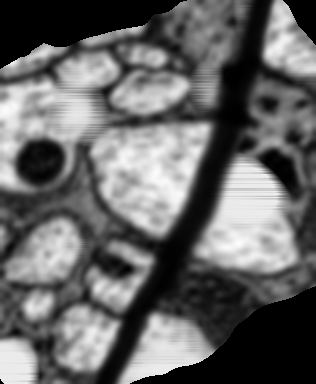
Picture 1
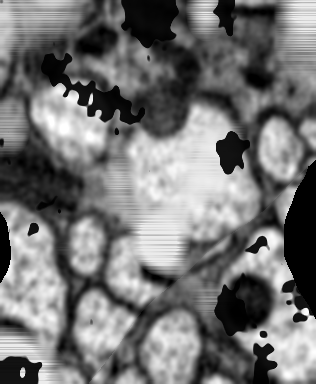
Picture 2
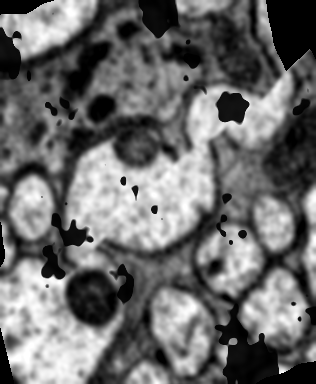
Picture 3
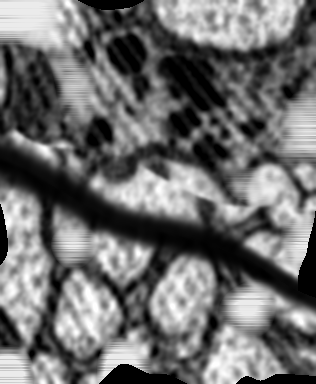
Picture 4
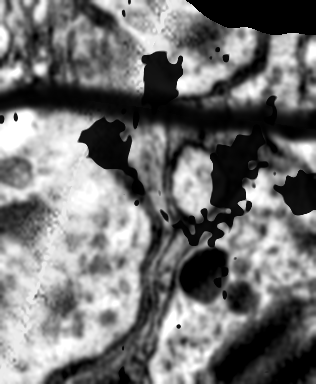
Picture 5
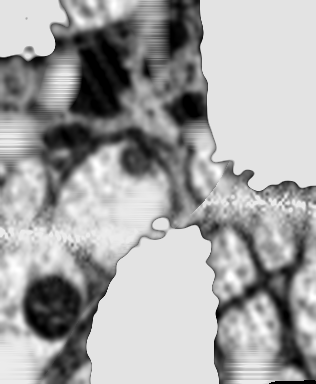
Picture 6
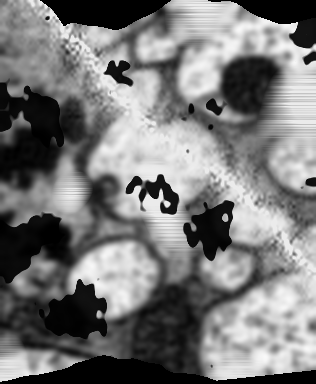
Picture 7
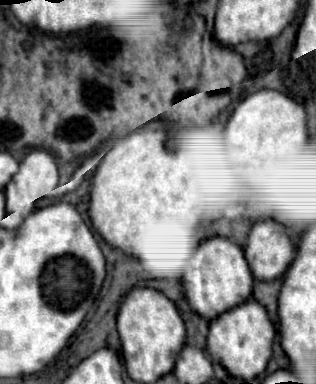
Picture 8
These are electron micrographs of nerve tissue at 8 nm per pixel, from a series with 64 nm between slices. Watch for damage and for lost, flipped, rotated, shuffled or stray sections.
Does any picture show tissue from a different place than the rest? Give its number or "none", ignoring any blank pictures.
5

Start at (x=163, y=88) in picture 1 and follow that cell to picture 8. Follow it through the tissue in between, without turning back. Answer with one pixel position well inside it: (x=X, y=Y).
(x=33, y=187)

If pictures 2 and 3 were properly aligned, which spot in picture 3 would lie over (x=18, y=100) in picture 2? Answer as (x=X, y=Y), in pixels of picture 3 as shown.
(x=302, y=66)

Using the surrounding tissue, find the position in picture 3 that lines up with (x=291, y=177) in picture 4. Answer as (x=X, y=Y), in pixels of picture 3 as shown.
(x=12, y=199)

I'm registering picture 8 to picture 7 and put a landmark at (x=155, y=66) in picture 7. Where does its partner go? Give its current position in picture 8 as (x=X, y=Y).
(x=7, y=206)

